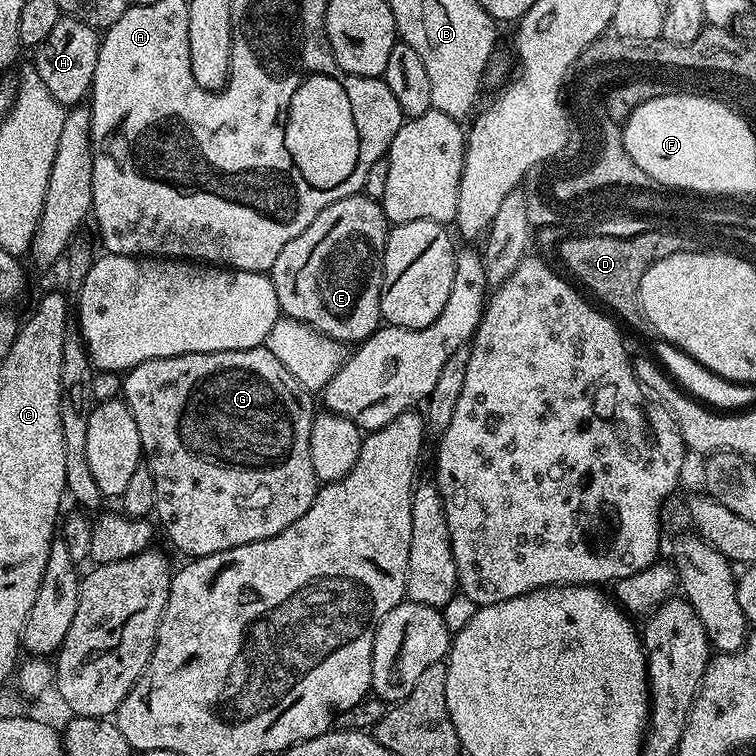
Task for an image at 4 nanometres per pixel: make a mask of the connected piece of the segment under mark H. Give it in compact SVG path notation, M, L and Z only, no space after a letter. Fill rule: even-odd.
M64 14L61 15L58 26L50 30L46 42L42 42L35 49L34 66L38 70L38 78L42 78L46 90L50 90L50 94L54 94L54 98L62 106L79 105L83 101L80 99L83 96L85 99L91 93L101 39L101 33L97 29Z

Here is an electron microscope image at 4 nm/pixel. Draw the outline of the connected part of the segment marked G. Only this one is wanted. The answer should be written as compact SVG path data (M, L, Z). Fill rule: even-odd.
M261 346L261 347L259 347L259 348L247 348L247 349L246 349L246 350L230 350L230 351L229 351L229 352L195 352L195 353L194 353L194 354L182 354L182 355L181 355L181 356L171 356L171 357L170 357L170 358L154 358L154 359L153 359L153 360L147 360L147 361L146 361L146 362L142 362L142 363L141 363L141 364L135 364L135 366L133 366L133 368L129 368L129 369L128 369L128 371L127 371L127 372L125 372L125 373L123 373L123 376L122 376L122 399L123 399L123 401L124 401L124 403L125 403L125 404L127 404L127 406L128 406L128 409L129 409L129 410L130 410L130 414L134 414L134 422L135 422L135 424L137 424L137 426L138 426L138 438L139 438L139 439L140 439L140 450L141 450L141 453L142 453L142 456L143 456L143 459L144 459L144 460L145 460L145 461L146 461L146 465L147 465L147 468L148 468L148 470L149 470L149 472L150 472L150 474L151 474L151 475L152 475L152 476L153 476L153 480L154 480L154 490L155 490L155 491L156 491L156 505L155 505L155 509L154 509L154 516L155 516L155 519L156 519L156 520L157 520L157 521L158 521L158 524L159 524L159 520L158 520L158 519L160 519L160 524L161 524L161 525L160 525L160 524L159 524L159 527L160 527L160 528L161 528L161 529L162 529L162 532L163 532L163 528L162 528L162 527L164 527L164 532L165 532L165 534L166 534L166 535L168 535L168 540L169 540L169 542L170 542L170 543L172 543L172 544L173 544L173 546L174 546L174 547L176 547L176 548L177 548L177 550L178 550L178 551L180 551L180 552L185 552L185 554L186 554L186 555L185 555L185 557L188 557L188 558L195 558L195 557L198 557L198 556L209 556L209 555L210 555L210 554L214 554L214 553L215 553L215 552L221 552L221 551L222 551L222 550L230 550L230 549L231 549L231 548L233 548L233 547L234 547L234 546L246 546L246 545L247 545L247 544L249 544L249 543L250 543L250 542L258 542L258 541L259 541L259 540L265 540L265 539L266 539L266 538L270 538L270 537L271 537L271 536L273 536L273 535L274 535L274 534L278 534L278 533L279 533L279 532L281 532L281 531L282 531L282 530L286 530L286 526L290 526L290 522L294 522L294 521L295 521L295 520L297 520L297 519L298 519L298 518L302 518L302 514L306 514L306 510L310 510L310 506L311 506L311 505L312 505L312 503L313 503L313 502L314 502L314 498L315 498L315 497L316 497L316 494L317 494L317 491L318 491L318 481L317 481L317 479L316 479L316 475L315 475L315 474L314 474L314 465L313 465L313 464L312 464L312 463L310 463L310 430L311 430L311 429L312 429L312 418L313 418L313 415L314 415L314 409L312 409L312 400L314 400L314 396L313 396L313 393L311 393L311 392L309 392L309 391L308 391L308 389L307 389L307 388L304 388L304 387L303 387L303 386L301 386L301 384L299 384L299 383L298 383L298 382L297 382L297 381L296 381L296 379L295 379L295 378L294 378L294 374L290 374L290 370L286 370L286 366L282 366L282 362L280 362L280 361L279 361L279 360L278 360L278 359L276 359L276 358L274 358L274 354L272 354L272 353L271 353L271 352L270 352L270 350L268 350L268 349L267 349L267 348L266 348L266 347L265 347L265 346Z

